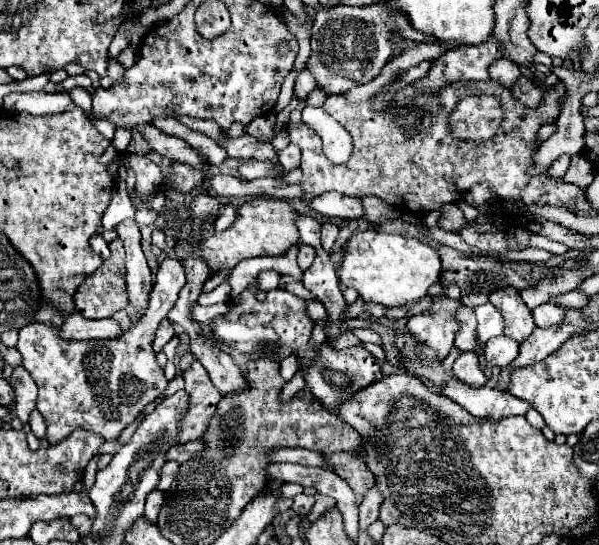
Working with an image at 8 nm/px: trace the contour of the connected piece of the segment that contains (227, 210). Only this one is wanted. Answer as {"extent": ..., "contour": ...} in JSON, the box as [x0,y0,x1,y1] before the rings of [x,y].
{"extent":[214,204,236,232],"contour":[[[231,204],[221,205],[219,211],[220,211],[219,212],[220,216],[217,218],[217,220],[214,223],[215,230],[217,230],[217,232],[221,232],[229,228],[229,226],[231,226],[236,217],[236,211],[234,210]]]}

